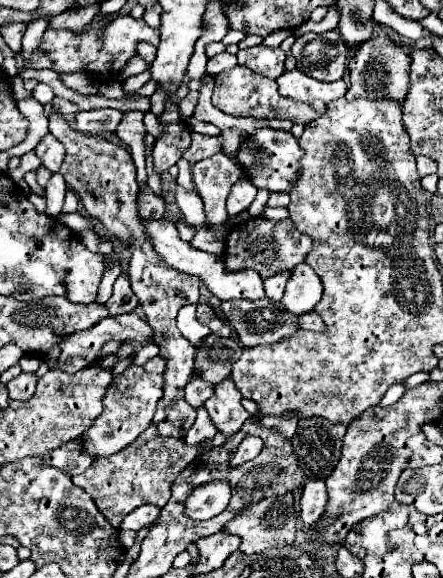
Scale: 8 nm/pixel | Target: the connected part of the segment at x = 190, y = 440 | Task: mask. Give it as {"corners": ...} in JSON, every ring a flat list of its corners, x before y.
{"corners":[[204,408,198,410,198,418,196,418,196,424,192,426,192,430,186,434,184,442,188,446,196,446,200,442,206,442,206,440,212,440,216,436,216,428,212,426,212,422,208,422,208,412]]}

